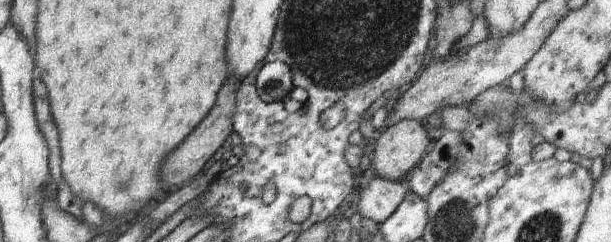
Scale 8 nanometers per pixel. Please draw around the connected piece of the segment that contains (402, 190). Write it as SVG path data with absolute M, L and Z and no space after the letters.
M377 177L377 180L371 180L367 182L367 186L356 190L349 203L348 212L355 212L362 218L373 220L375 224L383 224L411 192L407 180L399 182Z

